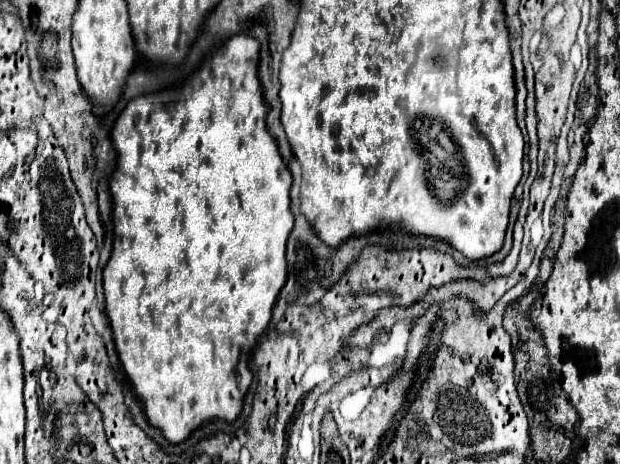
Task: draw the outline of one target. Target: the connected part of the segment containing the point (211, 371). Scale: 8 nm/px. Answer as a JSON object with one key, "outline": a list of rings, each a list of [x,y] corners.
{"outline":[[[227,40],[223,48],[217,49],[217,54],[207,58],[207,64],[217,68],[215,72],[207,72],[200,67],[195,76],[183,86],[183,96],[175,94],[173,102],[165,102],[165,94],[153,94],[147,102],[129,102],[121,112],[119,120],[113,128],[113,146],[119,154],[117,170],[111,178],[111,194],[113,194],[113,226],[115,226],[115,242],[111,258],[103,270],[105,280],[105,304],[107,316],[113,328],[113,340],[119,354],[119,362],[123,364],[125,376],[139,394],[143,402],[145,416],[151,426],[159,428],[163,436],[179,444],[183,442],[195,428],[199,428],[207,420],[223,418],[233,422],[241,408],[245,394],[251,386],[253,374],[249,370],[249,352],[257,344],[257,336],[249,336],[247,328],[267,328],[271,320],[271,310],[277,302],[277,296],[287,280],[287,260],[285,260],[285,244],[291,234],[295,216],[291,212],[291,172],[283,162],[275,138],[267,132],[265,116],[267,104],[263,100],[263,90],[257,74],[259,62],[259,42],[257,40]]]}

